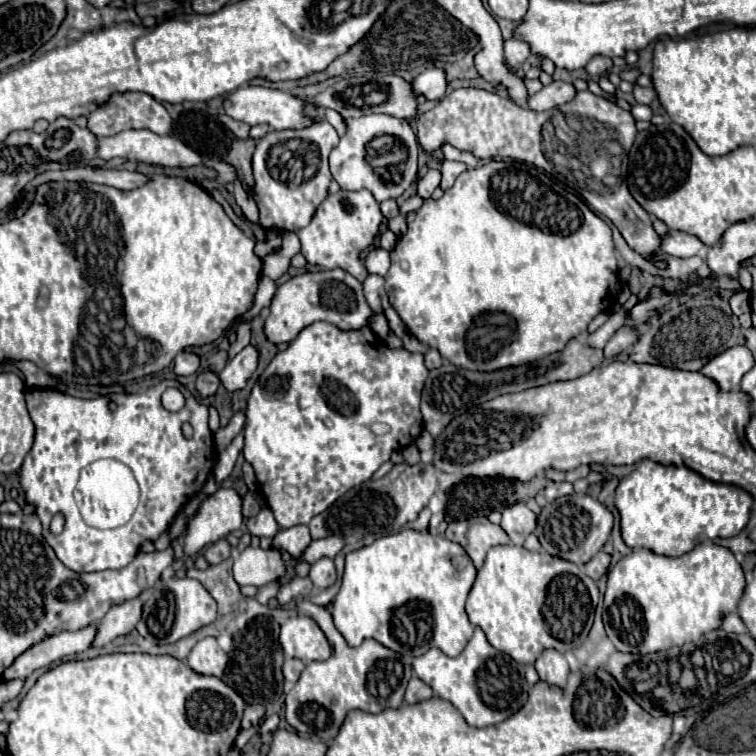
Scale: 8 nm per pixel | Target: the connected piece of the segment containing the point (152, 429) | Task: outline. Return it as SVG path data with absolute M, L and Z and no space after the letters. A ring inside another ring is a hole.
M163 381L161 385L155 385L145 393L109 395L99 399L77 399L59 391L45 391L45 389L29 389L25 397L27 397L29 415L35 423L35 443L23 461L19 479L25 489L27 503L33 503L37 507L35 515L43 523L45 541L53 547L59 561L75 573L93 573L93 571L127 567L137 555L139 545L143 541L155 541L161 533L169 529L169 525L173 523L175 515L185 505L185 501L197 491L201 491L205 479L213 471L215 453L213 453L213 433L207 425L209 411L205 405L199 405L195 397L177 381ZM167 387L177 387L185 395L185 407L179 413L171 413L161 405L161 395ZM109 399L117 403L115 411L109 409ZM183 423L193 425L195 433L191 439L183 437L181 433ZM55 513L65 515L65 529L59 535L53 535L49 531L49 523Z

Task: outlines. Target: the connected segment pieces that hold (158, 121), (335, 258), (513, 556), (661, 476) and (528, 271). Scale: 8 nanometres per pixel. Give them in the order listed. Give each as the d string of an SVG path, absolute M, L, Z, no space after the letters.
M117 93L111 97L111 101L107 105L93 111L87 119L89 119L87 127L97 137L117 135L127 129L149 129L157 135L167 135L171 131L171 117L169 117L167 109L159 101L155 101L151 95L145 95L145 93Z
M365 189L361 191L339 191L335 195L329 195L319 207L311 223L297 231L297 237L301 241L301 253L305 255L307 263L319 265L323 269L345 269L359 281L363 281L369 273L363 267L361 251L365 251L371 241L375 239L379 225L383 221L383 215L379 211L379 203L373 199L373 195Z
M505 545L493 547L477 571L475 585L467 599L467 615L473 625L483 629L495 649L505 651L517 663L529 665L535 663L543 649L553 647L565 653L579 647L593 625L597 603L599 589L581 565Z
M649 459L641 461L641 465L635 471L631 471L627 477L623 477L615 491L615 507L621 517L621 537L623 537L625 545L645 547L657 555L667 555L667 557L681 557L681 555L693 551L705 539L735 537L749 521L751 503L753 503L751 495L737 485L715 483L687 467L659 465Z
M491 161L475 169L467 169L461 173L451 189L437 201L423 203L423 207L415 213L415 219L409 223L407 233L397 241L391 251L391 269L385 275L385 291L389 295L391 307L397 311L407 331L415 335L429 347L435 347L441 357L449 359L453 365L473 369L473 371L495 371L501 367L515 367L521 363L533 363L561 351L569 339L581 335L587 325L603 311L607 311L617 299L617 257L611 239L611 227L597 217L581 199L581 195L555 179L553 175L539 171L527 163L517 161Z

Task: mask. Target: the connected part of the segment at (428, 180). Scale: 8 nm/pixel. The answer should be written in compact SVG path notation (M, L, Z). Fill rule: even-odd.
M429 169L427 175L417 185L417 195L423 197L425 201L429 201L433 191L439 187L439 183L441 183L441 173L437 169Z

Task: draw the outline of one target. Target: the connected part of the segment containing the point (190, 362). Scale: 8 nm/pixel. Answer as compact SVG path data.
M181 351L175 359L175 375L177 377L187 377L193 375L200 366L200 357L191 351Z

